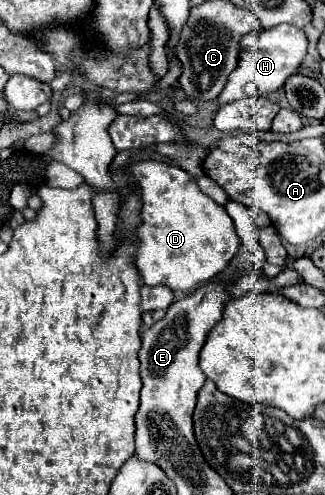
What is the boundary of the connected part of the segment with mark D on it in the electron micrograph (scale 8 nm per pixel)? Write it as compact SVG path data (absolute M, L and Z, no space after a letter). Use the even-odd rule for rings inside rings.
M142 161L130 167L130 175L134 177L134 185L142 191L142 225L138 227L138 253L136 265L140 269L142 281L146 285L166 285L174 291L194 291L198 285L214 279L222 273L232 257L238 253L240 239L236 235L234 223L224 207L212 203L198 187L196 181L180 167L166 165L160 161Z

